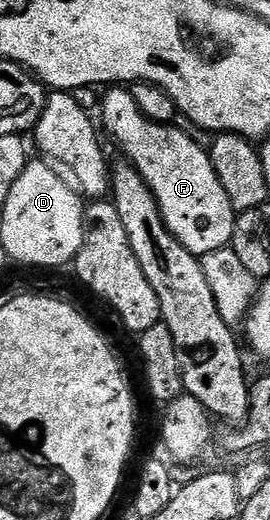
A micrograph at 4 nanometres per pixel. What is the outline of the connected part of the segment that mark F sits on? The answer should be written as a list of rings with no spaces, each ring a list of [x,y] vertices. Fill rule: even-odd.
[[[111,88],[107,95],[103,98],[103,122],[101,118],[101,126],[104,131],[108,130],[109,133],[115,137],[115,142],[119,145],[119,150],[124,154],[122,156],[128,163],[131,163],[132,166],[137,170],[137,172],[144,178],[145,184],[152,190],[152,194],[157,200],[159,205],[159,211],[161,216],[165,220],[165,224],[169,228],[171,233],[178,242],[180,242],[183,247],[190,252],[190,254],[196,256],[202,256],[208,254],[209,252],[217,252],[218,250],[226,250],[230,247],[231,237],[233,236],[233,228],[235,227],[235,219],[237,217],[237,212],[233,208],[233,204],[229,204],[229,196],[225,196],[225,188],[221,188],[221,180],[217,180],[217,172],[213,168],[211,163],[211,155],[206,149],[203,150],[186,134],[183,130],[178,130],[178,125],[168,124],[166,122],[154,122],[149,120],[142,112],[141,108],[137,108],[137,100],[133,100],[130,89],[127,88]]]

